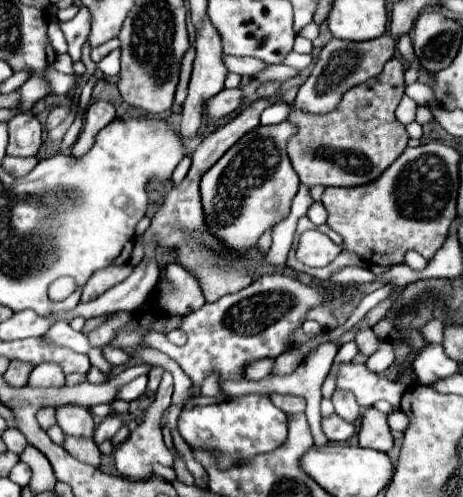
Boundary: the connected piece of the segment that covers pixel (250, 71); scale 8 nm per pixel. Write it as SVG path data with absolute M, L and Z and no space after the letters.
M223 55L223 63L227 65L229 71L239 73L239 75L247 75L253 77L259 71L263 71L267 65L255 57L231 57L231 55Z

